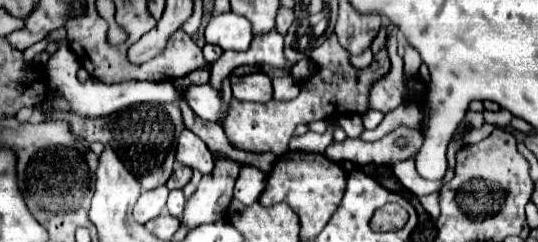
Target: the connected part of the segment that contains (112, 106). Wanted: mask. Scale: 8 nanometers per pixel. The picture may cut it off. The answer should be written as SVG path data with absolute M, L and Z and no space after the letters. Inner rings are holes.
M67 43L59 45L59 51L51 55L51 59L47 61L47 83L49 87L55 91L57 97L63 97L71 111L77 113L83 119L99 119L99 117L107 117L119 109L125 109L129 105L135 103L149 103L149 101L159 101L159 103L175 103L179 99L179 91L175 89L175 85L171 81L159 81L159 83L149 83L149 81L125 81L125 83L115 83L115 85L107 85L95 79L87 79L85 83L81 83L75 73L79 69L79 61L75 57L75 53L69 49Z

